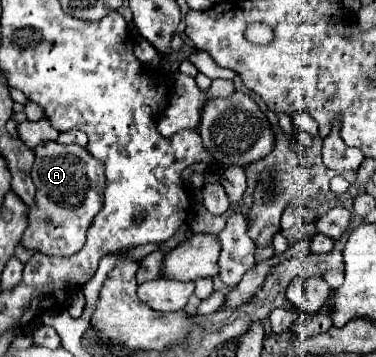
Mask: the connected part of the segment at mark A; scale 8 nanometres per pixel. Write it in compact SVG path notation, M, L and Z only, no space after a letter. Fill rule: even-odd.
M44 142L36 150L32 180L36 184L36 208L28 208L30 224L22 236L22 246L52 254L72 256L86 242L86 230L104 202L104 166L86 148Z

